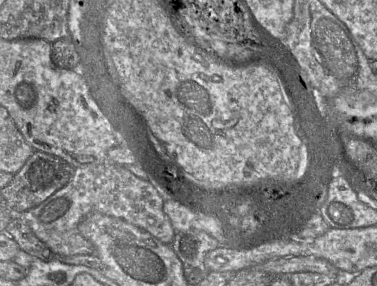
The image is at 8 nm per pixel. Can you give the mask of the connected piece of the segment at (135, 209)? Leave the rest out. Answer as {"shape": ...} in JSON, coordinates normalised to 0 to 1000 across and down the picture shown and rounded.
{"shape":[[[279,566],[199,587],[186,633],[106,717],[58,748],[88,815],[122,853],[149,899],[236,892],[249,864],[207,804],[218,766],[244,745],[268,745],[334,773],[454,857],[464,804],[432,738],[435,703],[408,650],[332,591],[329,577]]]}

